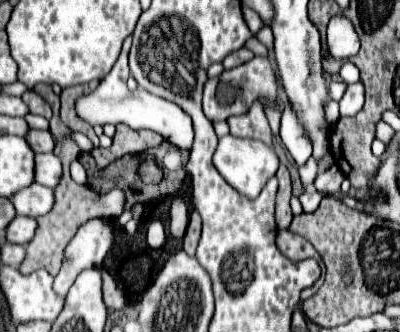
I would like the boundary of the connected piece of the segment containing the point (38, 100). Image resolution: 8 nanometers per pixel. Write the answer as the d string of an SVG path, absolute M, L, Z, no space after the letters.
M28 90L28 92L24 92L22 94L22 100L24 100L24 104L28 104L28 110L30 110L30 114L38 114L38 116L44 116L44 118L52 118L52 108L50 108L50 104L42 98L42 96L38 96L34 90Z

